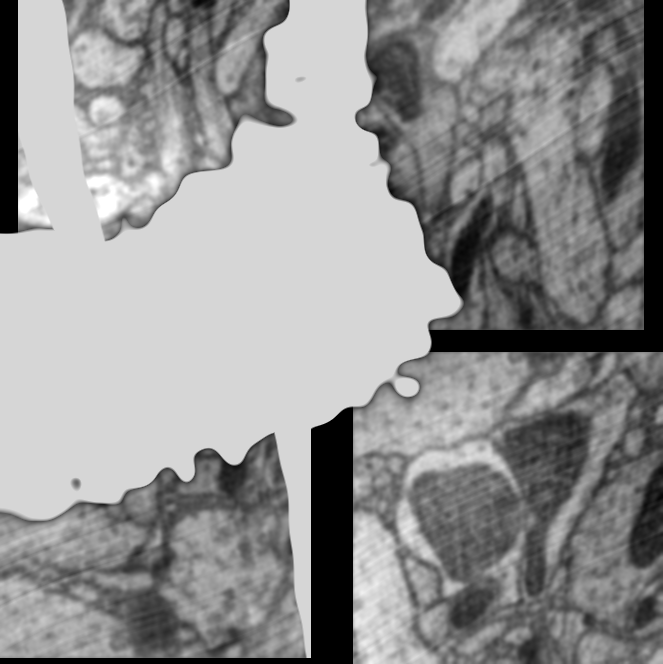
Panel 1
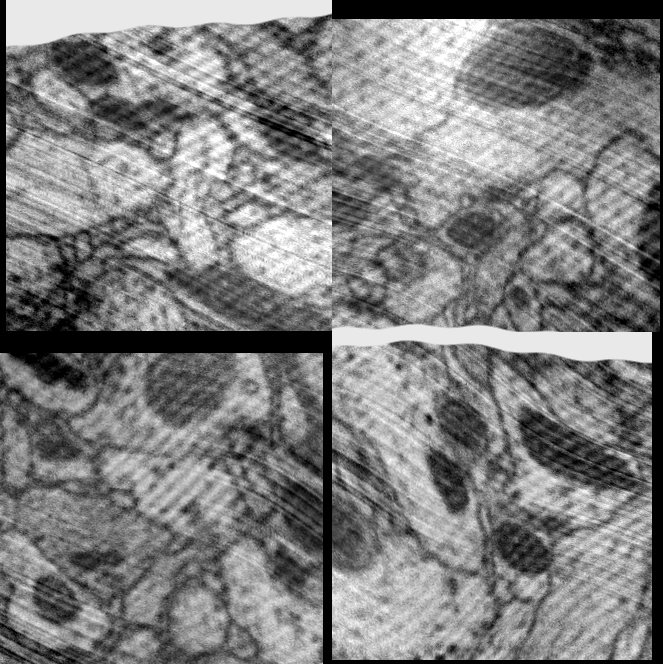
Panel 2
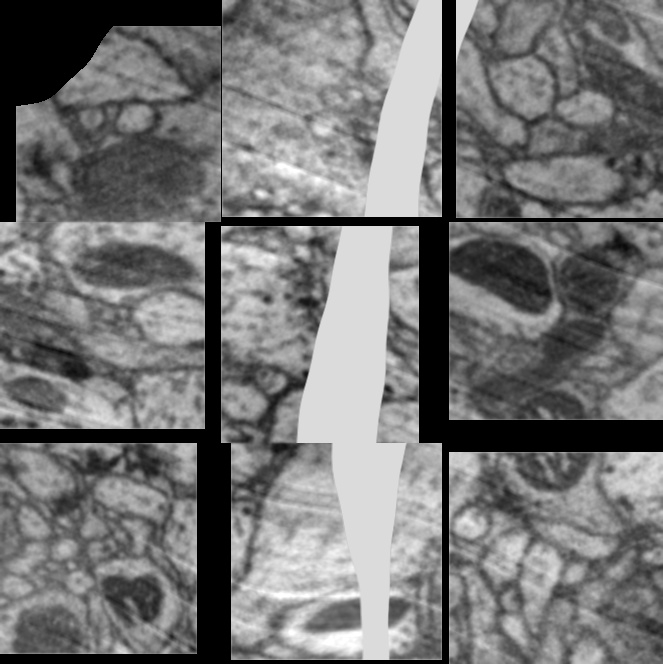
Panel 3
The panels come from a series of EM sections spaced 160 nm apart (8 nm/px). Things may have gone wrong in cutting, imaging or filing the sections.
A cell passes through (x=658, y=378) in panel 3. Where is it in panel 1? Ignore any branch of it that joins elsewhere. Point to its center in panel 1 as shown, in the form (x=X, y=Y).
(x=570, y=252)

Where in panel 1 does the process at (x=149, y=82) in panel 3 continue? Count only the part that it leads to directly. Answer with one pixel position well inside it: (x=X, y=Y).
(x=368, y=590)

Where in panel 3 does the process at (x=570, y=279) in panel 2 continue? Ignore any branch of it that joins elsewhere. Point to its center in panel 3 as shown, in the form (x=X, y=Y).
(x=522, y=84)

